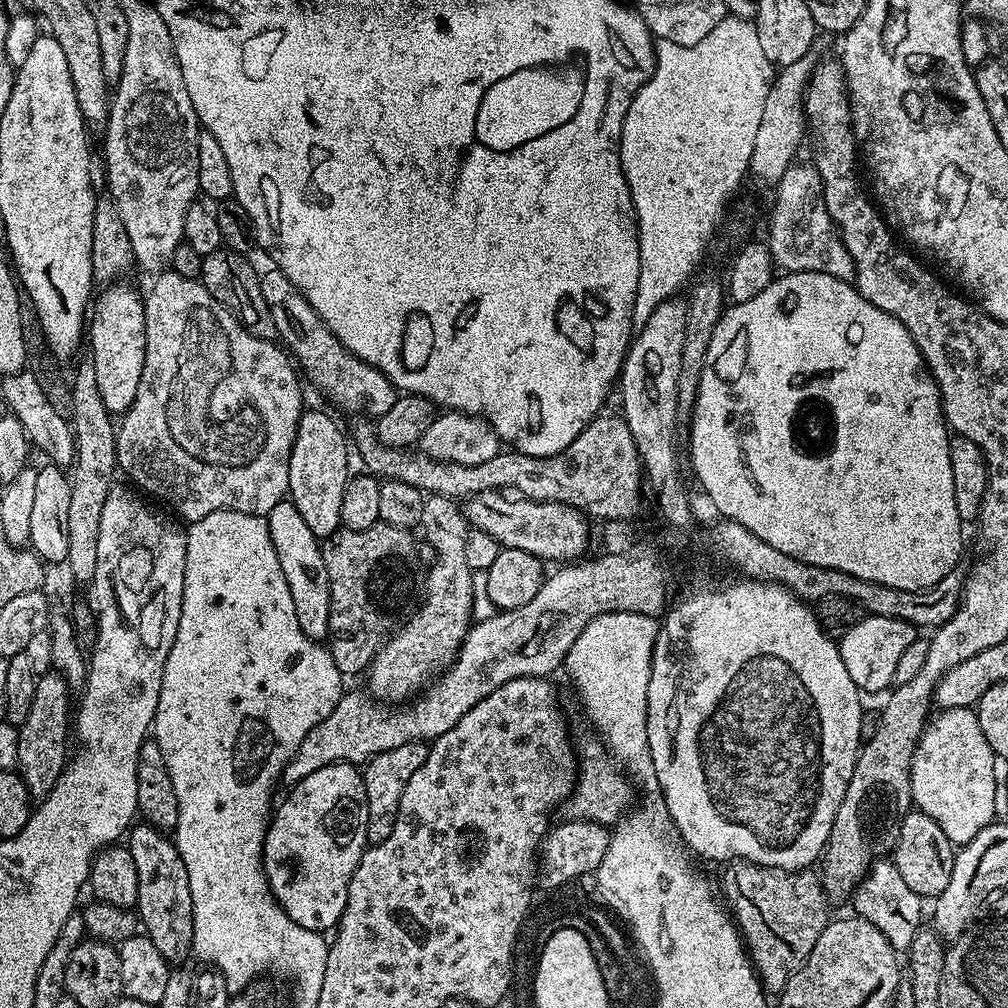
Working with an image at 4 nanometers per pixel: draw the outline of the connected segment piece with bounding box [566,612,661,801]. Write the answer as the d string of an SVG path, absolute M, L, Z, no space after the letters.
M607 612L598 618L594 618L586 626L586 630L582 630L582 634L578 634L578 642L574 642L574 646L568 652L566 661L566 669L572 675L572 680L576 683L576 688L580 691L580 698L584 702L585 708L588 710L588 716L594 723L600 727L598 732L599 739L603 740L604 747L612 753L613 757L622 765L625 772L633 781L638 782L644 787L644 792L650 799L659 801L661 799L660 783L654 774L654 762L650 758L650 742L648 741L648 691L650 690L650 670L652 669L652 647L656 641L656 636L660 633L660 626L657 617L647 616L646 614L638 614L637 612Z

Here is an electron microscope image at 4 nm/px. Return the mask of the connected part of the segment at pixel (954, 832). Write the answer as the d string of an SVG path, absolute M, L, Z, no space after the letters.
M973 709L937 711L920 735L912 765L908 768L912 802L942 826L942 834L946 834L953 846L970 842L978 830L997 819L996 764L998 757L990 750L990 742L986 742Z

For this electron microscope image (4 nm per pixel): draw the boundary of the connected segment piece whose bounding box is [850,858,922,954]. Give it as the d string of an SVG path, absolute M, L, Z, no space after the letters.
M880 858L873 863L862 883L852 893L850 904L856 907L853 908L855 915L878 926L878 930L882 930L886 942L890 942L890 946L895 948L897 953L907 953L916 932L922 928L922 922L920 922L922 898L918 894L914 894L914 890L910 890L910 886L906 886L902 874L898 874L896 865L892 863L891 859Z

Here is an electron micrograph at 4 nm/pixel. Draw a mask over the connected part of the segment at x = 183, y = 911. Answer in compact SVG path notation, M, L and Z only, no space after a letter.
M140 822L127 833L126 847L134 858L134 870L138 870L135 911L139 923L150 942L154 942L158 954L162 954L169 965L176 966L192 952L192 899L186 866L175 843L164 836L167 835L153 824Z

